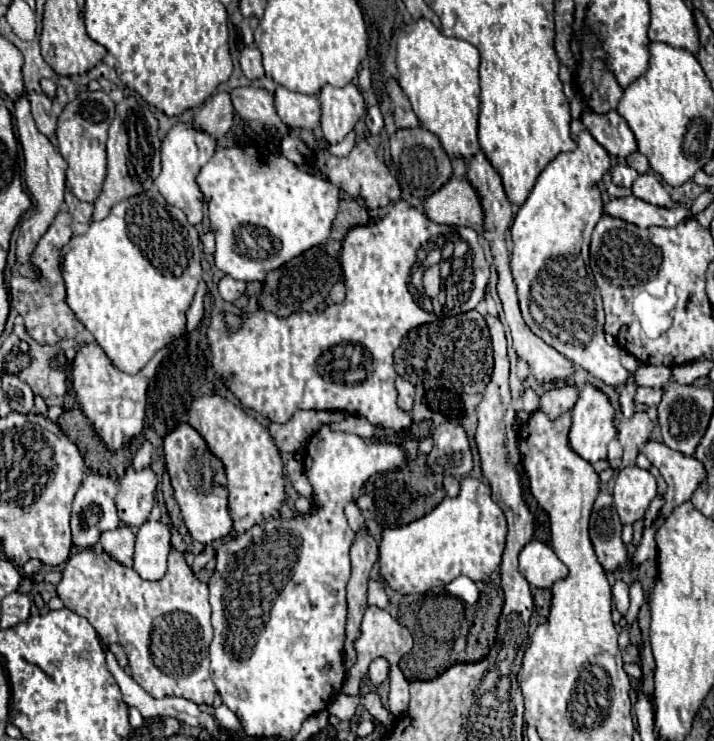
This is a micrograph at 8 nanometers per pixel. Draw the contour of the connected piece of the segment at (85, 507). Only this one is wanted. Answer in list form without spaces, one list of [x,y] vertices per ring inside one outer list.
[[[88,474],[76,496],[74,496],[74,504],[72,504],[72,518],[70,518],[70,526],[72,526],[72,542],[76,548],[92,548],[94,544],[98,544],[100,534],[114,530],[120,526],[120,518],[116,512],[116,482],[110,476],[98,476],[98,474]]]

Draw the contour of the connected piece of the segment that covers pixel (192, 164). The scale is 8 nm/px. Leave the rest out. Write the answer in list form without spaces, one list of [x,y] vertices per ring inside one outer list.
[[[176,124],[162,140],[162,172],[156,178],[156,188],[164,200],[184,210],[190,224],[200,224],[204,218],[204,200],[196,184],[196,174],[216,152],[216,140],[206,132],[196,130],[192,124]]]

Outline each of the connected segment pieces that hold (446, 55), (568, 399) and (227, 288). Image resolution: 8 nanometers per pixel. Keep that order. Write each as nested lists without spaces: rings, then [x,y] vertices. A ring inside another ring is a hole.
[[[430,20],[408,24],[398,36],[398,84],[408,96],[420,124],[440,138],[448,156],[470,160],[480,152],[478,102],[480,102],[480,54],[464,40],[446,38]]]
[[[562,386],[562,388],[554,388],[550,392],[544,392],[540,396],[540,410],[544,414],[548,414],[548,418],[556,420],[560,414],[572,410],[572,406],[576,404],[578,398],[578,390],[576,386]]]
[[[224,276],[220,282],[218,282],[218,292],[220,296],[226,300],[226,302],[234,302],[236,298],[240,298],[246,290],[246,284],[240,282],[240,280],[234,280],[230,276]]]

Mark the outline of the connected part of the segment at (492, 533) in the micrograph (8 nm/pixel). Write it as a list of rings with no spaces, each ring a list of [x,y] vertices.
[[[468,476],[462,480],[462,490],[456,498],[446,496],[424,518],[382,532],[378,544],[380,580],[402,596],[446,586],[458,576],[482,582],[500,566],[504,540],[506,518],[500,506],[490,498],[490,486]]]

